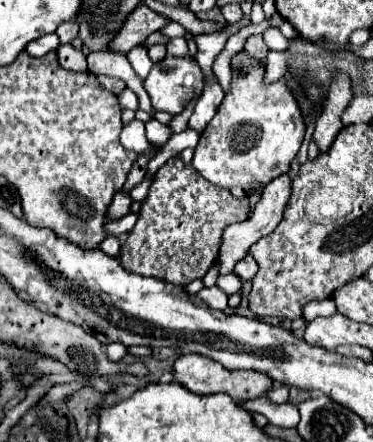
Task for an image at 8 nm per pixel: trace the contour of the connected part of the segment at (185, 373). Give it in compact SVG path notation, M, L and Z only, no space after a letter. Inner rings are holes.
M197 354L179 356L175 360L173 368L175 368L175 382L183 384L191 392L195 392L195 394L219 394L219 392L225 392L235 402L259 398L259 394L267 392L271 388L271 384L273 384L271 378L267 378L267 374L259 374L259 372L251 372L251 370L229 372L229 370L223 370L223 366L219 366L219 362L213 362L211 358L203 358L203 356L197 356Z

